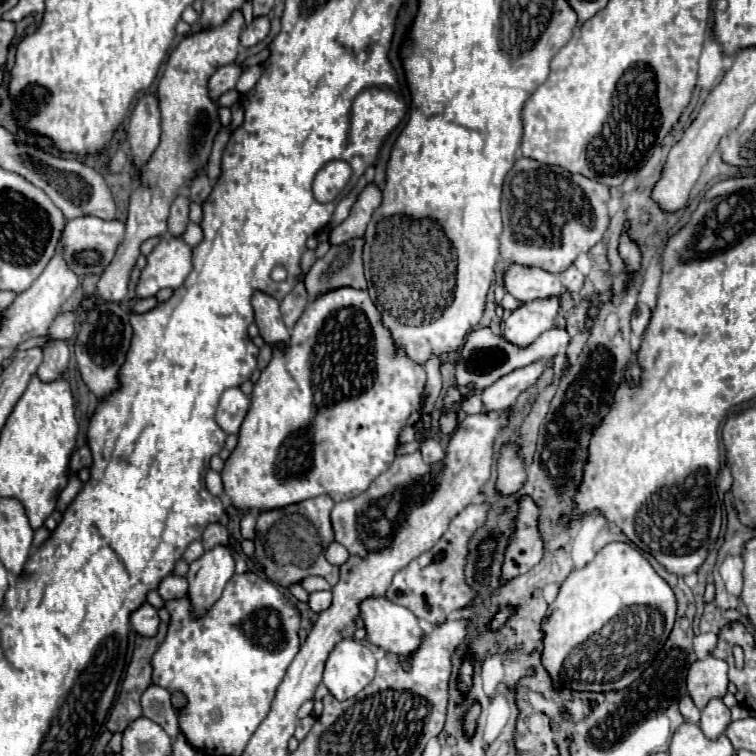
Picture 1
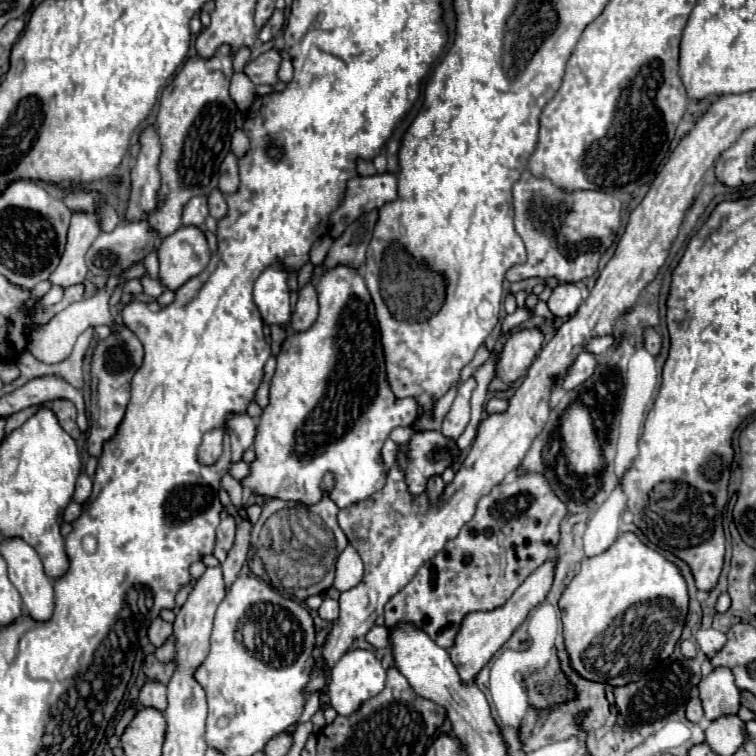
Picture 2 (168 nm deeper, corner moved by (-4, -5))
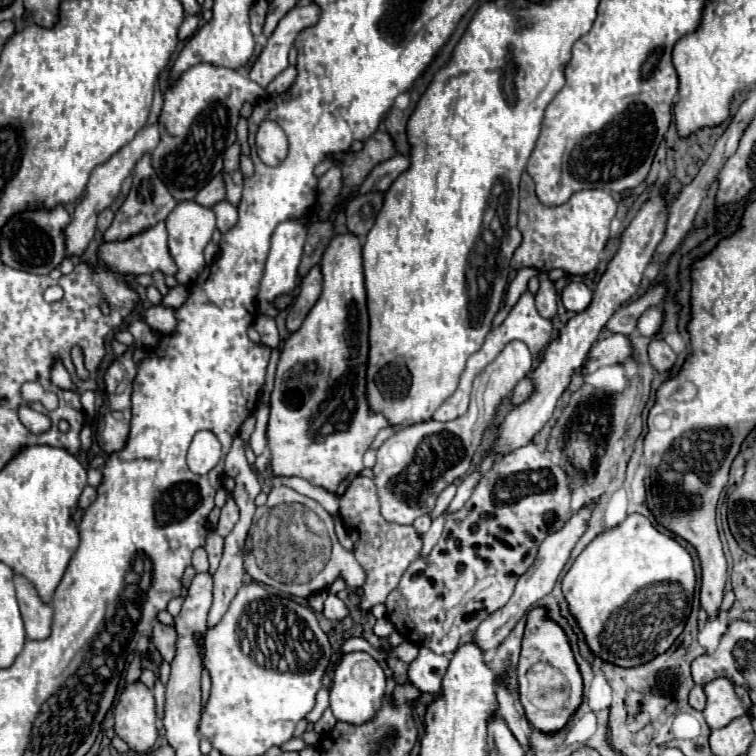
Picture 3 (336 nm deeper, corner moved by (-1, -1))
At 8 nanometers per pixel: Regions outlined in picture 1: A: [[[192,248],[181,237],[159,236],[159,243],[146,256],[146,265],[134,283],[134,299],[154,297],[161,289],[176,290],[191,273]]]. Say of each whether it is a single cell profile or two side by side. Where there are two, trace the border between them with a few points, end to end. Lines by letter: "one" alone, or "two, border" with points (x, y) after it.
A: one

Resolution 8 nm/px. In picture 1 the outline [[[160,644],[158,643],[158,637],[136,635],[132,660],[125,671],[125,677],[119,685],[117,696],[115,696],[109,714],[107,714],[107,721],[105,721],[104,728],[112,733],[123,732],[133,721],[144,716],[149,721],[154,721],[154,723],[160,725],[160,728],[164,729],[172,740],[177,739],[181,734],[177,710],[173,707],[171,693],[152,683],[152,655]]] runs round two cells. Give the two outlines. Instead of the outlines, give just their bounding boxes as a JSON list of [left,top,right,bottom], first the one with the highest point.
[[104,635,160,733],[141,685,181,740]]

